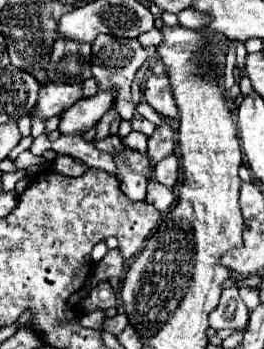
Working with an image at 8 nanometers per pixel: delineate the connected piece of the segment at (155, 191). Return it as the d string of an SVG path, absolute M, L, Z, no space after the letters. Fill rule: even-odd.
M150 181L148 183L148 193L146 193L146 203L154 205L160 211L168 211L174 203L174 193L170 189L166 189L162 183L158 181Z

